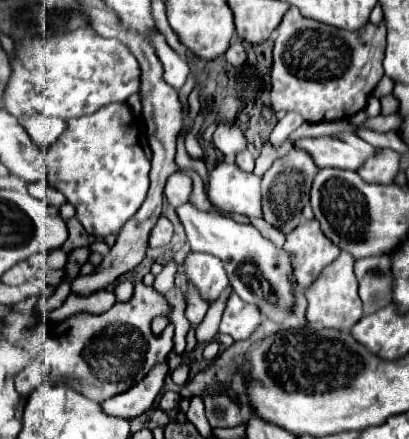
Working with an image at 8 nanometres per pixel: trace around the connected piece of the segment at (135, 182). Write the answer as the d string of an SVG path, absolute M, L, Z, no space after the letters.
M113 103L93 115L71 119L69 129L47 149L45 161L43 181L65 195L89 235L117 235L145 201L151 163L143 153L139 125L127 103Z

